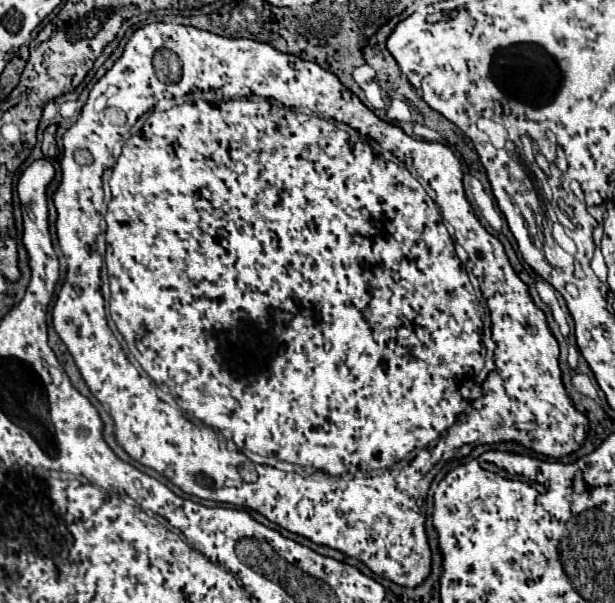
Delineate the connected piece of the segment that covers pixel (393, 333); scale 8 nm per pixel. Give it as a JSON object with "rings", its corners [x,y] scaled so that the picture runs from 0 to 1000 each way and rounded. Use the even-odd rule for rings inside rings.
{"rings":[[[246,38],[246,41],[236,41],[236,45],[229,45],[229,48],[223,48],[223,51],[220,51],[220,55],[216,55],[216,61],[213,61],[213,65],[210,65],[210,71],[207,71],[207,75],[203,75],[203,85],[200,85],[200,91],[197,91],[197,98],[193,98],[193,101],[190,101],[190,104],[187,104],[187,108],[184,108],[184,111],[180,111],[180,114],[177,114],[177,118],[174,118],[174,121],[171,121],[171,128],[167,128],[167,131],[164,131],[164,134],[161,134],[161,138],[158,138],[158,141],[154,141],[154,144],[151,144],[151,148],[148,148],[148,158],[145,158],[145,164],[141,164],[141,171],[138,171],[138,177],[135,177],[135,187],[132,187],[132,194],[128,194],[128,197],[125,197],[125,204],[122,204],[122,207],[119,207],[119,211],[115,211],[115,214],[112,214],[112,217],[109,217],[109,221],[106,221],[106,227],[102,227],[102,240],[106,240],[106,257],[102,257],[102,267],[99,267],[99,284],[102,284],[102,297],[99,297],[99,307],[96,307],[96,313],[93,313],[93,317],[89,317],[89,323],[86,323],[86,333],[89,333],[89,343],[93,343],[93,353],[96,353],[96,360],[93,360],[93,390],[96,390],[96,410],[99,410],[99,416],[102,416],[102,423],[106,423],[106,430],[109,430],[109,463],[106,463],[106,469],[102,469],[102,476],[99,476],[99,483],[96,483],[96,489],[93,489],[93,499],[89,499],[89,501],[88,501],[88,507],[86,507],[86,542],[89,542],[89,549],[93,549],[93,556],[96,556],[96,559],[99,559],[99,566],[102,566],[102,569],[106,569],[106,572],[109,572],[109,579],[112,579],[112,585],[115,585],[115,592],[119,592],[119,599],[122,599],[122,605],[125,605],[125,609],[128,609],[128,615],[132,615],[132,622],[135,622],[135,629],[138,629],[138,635],[141,635],[141,642],[145,642],[145,645],[148,645],[148,652],[151,652],[151,655],[154,655],[154,658],[158,658],[158,662],[161,662],[161,665],[164,665],[164,668],[167,668],[167,672],[174,672],[174,675],[177,675],[177,685],[180,685],[180,692],[184,692],[184,698],[187,698],[187,725],[190,725],[190,735],[193,735],[193,738],[197,738],[197,741],[200,741],[200,745],[203,745],[203,748],[207,748],[207,755],[210,755],[210,758],[213,758],[213,761],[220,761],[220,765],[226,765],[226,768],[229,768],[229,771],[236,771],[236,774],[246,774],[246,778],[252,778],[252,781],[255,781],[255,784],[262,784],[262,788],[268,788],[268,791],[272,791],[272,794],[275,794],[275,798],[278,798],[278,801],[281,801],[281,804],[288,804],[288,808],[291,808],[291,811],[294,811],[294,814],[298,814],[298,818],[304,818],[304,821],[317,821],[317,824],[324,824],[324,828],[337,828],[337,831],[356,831],[356,834],[376,834],[376,837],[385,837],[385,841],[398,841],[398,844],[411,844],[411,847],[418,847],[418,851],[424,851],[424,854],[431,854],[431,857],[434,857],[434,861],[437,861],[437,864],[444,864],[444,867],[450,867],[450,871],[457,871],[457,874],[460,874],[460,877],[467,877],[467,881],[473,881],[473,884],[483,884],[483,887],[489,887],[489,891],[499,891],[499,894],[506,894],[506,897],[509,897],[509,900],[515,900],[515,904],[532,904],[532,907],[538,907],[538,910],[551,910],[551,914],[558,914],[558,917],[561,917],[561,920],[567,920],[567,924],[580,924],[580,927],[584,927],[584,930],[590,930],[590,934],[593,934],[593,937],[597,937],[597,940],[600,940],[600,944],[603,944],[603,947],[607,947],[607,950],[610,950],[610,954],[626,954],[626,960],[633,960],[633,964],[639,964],[639,967],[646,967],[646,970],[655,970],[655,973],[678,973],[678,970],[685,970],[685,967],[688,967],[688,964],[691,964],[691,960],[694,960],[694,954],[698,954],[698,947],[701,947],[701,914],[698,914],[698,900],[694,900],[694,887],[691,887],[691,874],[688,874],[688,867],[691,867],[691,844],[688,844],[688,834],[691,834],[691,824],[694,824],[694,814],[698,814],[698,804],[701,804],[701,798],[704,798],[704,791],[707,791],[707,788],[711,788],[711,784],[714,784],[714,781],[717,781],[717,778],[720,778],[720,774],[724,774],[724,771],[727,771],[727,768],[730,768],[730,765],[737,765],[737,761],[750,761],[750,758],[756,758],[756,755],[763,755],[763,751],[766,751],[766,745],[769,745],[769,741],[772,741],[772,738],[782,738],[782,735],[811,735],[811,731],[841,731],[841,735],[847,735],[847,738],[854,738],[854,741],[857,741],[857,745],[867,745],[867,748],[873,748],[873,751],[880,751],[880,755],[889,755],[889,758],[902,758],[902,761],[906,761],[906,758],[915,758],[915,755],[925,755],[925,751],[932,751],[932,748],[938,748],[938,745],[941,745],[941,735],[935,735],[935,728],[932,728],[932,715],[935,715],[935,708],[938,708],[938,705],[941,705],[941,701],[954,701],[954,692],[951,692],[951,688],[948,688],[948,685],[941,685],[941,682],[938,682],[938,678],[935,678],[935,675],[932,675],[932,672],[928,672],[928,665],[925,665],[925,662],[922,662],[922,658],[925,658],[925,655],[922,655],[922,648],[919,648],[919,638],[915,638],[915,632],[912,632],[912,612],[909,612],[909,572],[906,572],[906,566],[902,566],[902,559],[899,559],[899,556],[896,556],[896,549],[893,549],[893,542],[889,542],[889,529],[886,529],[886,519],[883,519],[883,516],[880,516],[880,512],[873,512],[873,509],[870,509],[870,502],[867,502],[867,499],[863,499],[863,493],[860,493],[860,483],[857,483],[857,473],[854,473],[854,469],[850,469],[850,466],[847,466],[847,463],[844,463],[844,459],[841,459],[841,453],[837,453],[837,449],[834,449],[834,443],[831,443],[831,436],[828,436],[828,430],[824,430],[824,423],[821,423],[821,413],[818,413],[818,406],[815,406],[815,403],[811,403],[811,396],[805,396],[805,393],[802,393],[802,390],[798,390],[798,386],[792,386],[792,383],[789,383],[789,376],[785,376],[785,373],[782,373],[782,370],[779,370],[779,363],[776,363],[776,357],[772,357],[772,353],[769,353],[769,347],[766,347],[766,337],[763,337],[763,333],[759,333],[759,327],[756,327],[756,317],[753,317],[753,284],[750,284],[750,270],[746,270],[746,267],[743,267],[743,260],[740,260],[740,257],[737,257],[737,250],[733,250],[733,247],[730,247],[730,244],[727,244],[727,240],[717,240],[717,237],[694,237],[694,234],[681,234],[681,231],[668,231],[668,227],[665,227],[665,224],[659,224],[659,221],[655,221],[655,214],[652,214],[652,211],[646,211],[646,207],[639,207],[639,204],[629,204],[629,201],[623,201],[623,197],[616,197],[616,194],[613,194],[613,191],[610,191],[610,187],[607,187],[607,184],[603,184],[603,181],[597,181],[597,177],[593,177],[593,174],[590,174],[590,171],[587,171],[587,167],[584,167],[584,164],[580,164],[580,161],[577,161],[577,158],[571,158],[571,154],[564,154],[564,151],[561,151],[561,144],[558,144],[558,141],[554,141],[554,134],[551,134],[551,131],[548,131],[548,128],[545,128],[545,124],[541,124],[541,121],[535,121],[535,118],[528,118],[528,114],[525,114],[525,111],[519,111],[519,108],[515,108],[515,104],[506,104],[506,101],[493,101],[493,98],[486,98],[486,95],[480,95],[480,91],[467,91],[467,88],[457,88],[457,85],[450,85],[450,81],[444,81],[444,78],[441,78],[441,75],[434,75],[434,71],[421,71],[421,68],[408,68],[408,65],[366,65],[366,61],[356,61],[356,58],[346,58],[346,55],[340,55],[340,51],[327,51],[327,48],[317,48],[317,45],[301,45],[301,41],[281,41],[281,38]],[[333,151],[346,151],[346,154],[350,154],[350,164],[346,164],[346,167],[333,167],[333,164],[330,164],[330,154],[333,154]],[[262,164],[281,164],[281,167],[288,167],[288,171],[291,171],[291,174],[281,174],[281,177],[278,177],[278,181],[272,181],[272,184],[255,184],[255,181],[252,181],[252,174],[255,174],[255,171],[259,171],[259,167],[262,167]],[[167,177],[190,177],[190,181],[200,181],[200,184],[203,184],[203,191],[207,191],[207,204],[203,204],[203,207],[200,207],[200,211],[190,211],[190,207],[180,207],[180,204],[177,204],[177,201],[174,201],[174,197],[171,197],[171,191],[167,191]],[[548,207],[564,207],[564,211],[571,211],[571,214],[577,214],[577,217],[580,217],[580,231],[577,231],[577,227],[571,227],[571,224],[567,224],[567,221],[564,221],[564,217],[554,217],[554,214],[551,214],[551,211],[548,211]],[[220,214],[229,214],[229,221],[226,221],[226,224],[216,224],[216,227],[213,227],[213,231],[210,231],[210,224],[213,224],[213,221],[216,221],[216,217],[220,217]],[[122,247],[141,247],[141,250],[145,250],[145,254],[148,254],[148,257],[150,257],[150,259],[151,259],[151,269],[150,269],[150,270],[148,270],[148,272],[146,272],[146,274],[137,274],[137,275],[135,275],[135,274],[128,274],[128,270],[122,270],[122,264],[119,264],[119,254],[122,254]],[[623,247],[626,247],[626,250],[636,250],[636,254],[639,254],[639,257],[642,257],[642,260],[646,260],[646,264],[649,264],[649,267],[655,267],[655,270],[642,270],[642,267],[633,267],[633,264],[626,264],[626,260],[623,260]],[[174,277],[184,277],[184,333],[180,333],[180,337],[177,337],[177,350],[174,350],[174,360],[171,360],[171,363],[174,363],[174,420],[171,420],[171,430],[167,430],[167,423],[169,423],[169,416],[167,416],[167,420],[166,420],[166,423],[164,423],[164,416],[161,416],[161,393],[164,393],[164,396],[167,396],[167,393],[171,393],[171,363],[167,363],[167,353],[164,353],[164,343],[167,343],[167,317],[164,317],[164,300],[167,300],[167,297],[164,297],[164,294],[167,294],[167,284],[171,284],[171,280],[174,280]],[[665,280],[668,280],[668,284],[675,284],[675,290],[678,290],[678,294],[681,294],[681,297],[688,297],[688,300],[694,300],[694,303],[698,303],[698,307],[689,307],[689,308],[691,308],[691,310],[689,310],[689,313],[688,313],[688,310],[685,310],[685,303],[681,303],[681,300],[678,300],[678,294],[675,294],[675,290],[672,290],[672,287],[668,287],[668,284],[665,284]],[[709,320],[711,320],[711,340],[714,340],[714,350],[717,350],[717,357],[720,357],[720,360],[724,360],[724,363],[727,363],[727,367],[730,367],[730,370],[733,370],[733,373],[737,373],[737,376],[740,376],[740,390],[737,390],[737,388],[738,388],[738,378],[737,378],[737,376],[735,376],[735,375],[733,375],[733,373],[730,373],[730,371],[728,371],[728,370],[725,370],[725,368],[720,368],[720,371],[722,371],[722,373],[724,373],[724,375],[725,375],[725,378],[727,378],[727,380],[724,380],[724,376],[720,376],[720,373],[717,373],[717,370],[714,370],[714,363],[711,363],[711,360],[707,360],[707,357],[711,357],[711,353],[704,353],[704,340],[707,340],[707,337],[704,337],[704,333],[709,333]],[[727,381],[728,381],[728,385],[730,385],[730,388],[732,388],[732,390],[733,390],[733,391],[737,391],[737,396],[740,396],[740,400],[743,400],[743,403],[746,403],[746,406],[740,406],[740,416],[737,416],[737,396],[733,396],[733,393],[730,393],[730,390],[711,390],[711,386],[727,386]],[[761,423],[763,423],[763,439],[766,439],[766,448],[761,448],[761,449],[756,449],[756,446],[753,446],[753,439],[754,439],[754,443],[756,443],[756,444],[759,444],[759,443],[758,443],[758,434],[759,434],[759,430],[761,430]],[[167,493],[169,493],[169,494],[171,494],[171,498],[174,498],[174,499],[172,499],[172,501],[174,501],[174,504],[176,504],[176,502],[177,502],[177,499],[176,499],[176,498],[179,498],[179,493],[180,493],[180,526],[184,526],[184,532],[187,532],[187,536],[185,536],[185,534],[184,534],[184,532],[182,532],[182,531],[180,531],[180,529],[179,529],[179,531],[177,531],[177,539],[179,539],[179,544],[180,544],[180,546],[177,546],[177,539],[174,539],[174,526],[171,526],[171,499],[167,499]],[[792,509],[795,509],[795,519],[798,519],[798,536],[787,536],[787,546],[785,546],[785,526],[789,526],[789,519],[790,519],[790,521],[792,521],[792,522],[793,522],[793,521],[795,521],[795,519],[793,519],[793,511],[792,511]],[[190,546],[193,546],[193,549],[197,549],[197,552],[200,552],[200,559],[203,559],[203,562],[207,562],[207,569],[210,569],[210,579],[213,579],[213,585],[216,585],[216,589],[220,589],[220,595],[223,595],[223,599],[226,599],[226,602],[229,602],[229,607],[228,607],[228,605],[226,605],[226,602],[223,602],[223,599],[221,599],[221,597],[220,597],[220,595],[218,595],[218,592],[216,592],[216,590],[215,590],[215,589],[213,589],[213,587],[211,587],[211,585],[210,585],[210,587],[208,587],[208,592],[210,592],[210,595],[211,595],[211,599],[213,599],[213,600],[215,600],[215,602],[218,602],[218,605],[220,605],[220,609],[221,609],[221,610],[223,610],[223,612],[224,612],[224,615],[223,615],[223,612],[220,612],[220,609],[216,609],[216,605],[213,605],[213,602],[210,602],[210,595],[207,595],[207,589],[203,589],[203,582],[200,582],[200,577],[202,577],[202,579],[203,579],[203,580],[205,580],[205,582],[207,582],[207,580],[208,580],[208,572],[207,572],[207,569],[205,569],[205,567],[203,567],[203,564],[202,564],[202,561],[200,561],[200,559],[198,559],[198,556],[197,556],[197,554],[195,554],[195,551],[193,551],[193,549],[192,549],[192,547],[190,547]],[[231,609],[233,609],[233,612],[236,612],[236,615],[239,615],[239,622],[242,622],[242,625],[246,625],[246,629],[249,629],[249,632],[252,632],[252,635],[259,635],[259,642],[262,642],[262,645],[268,645],[268,648],[272,648],[272,652],[278,652],[278,655],[281,655],[281,658],[285,658],[285,662],[288,662],[288,668],[291,668],[291,675],[294,675],[294,678],[298,678],[298,682],[294,682],[294,678],[288,678],[288,675],[278,675],[278,672],[272,672],[272,668],[268,668],[268,665],[265,665],[265,662],[259,662],[259,658],[255,658],[255,652],[252,652],[252,638],[249,638],[249,635],[246,635],[246,629],[242,629],[242,625],[229,625],[229,622],[231,622],[231,624],[237,624],[237,617],[236,617],[236,615],[234,615],[234,614],[233,614],[233,612],[231,612]],[[772,629],[789,629],[789,635],[785,635],[785,658],[779,658],[779,662],[772,662],[772,665],[769,665],[769,682],[756,682],[756,678],[759,678],[759,672],[763,672],[763,648],[766,648],[766,642],[769,642],[769,635],[772,635]],[[915,662],[919,662],[919,668],[922,668],[922,665],[925,665],[925,672],[922,672],[922,675],[919,675],[919,678],[909,678],[909,665],[915,665]],[[685,682],[724,682],[724,685],[720,685],[720,688],[711,688],[711,692],[704,692],[704,695],[691,695],[691,698],[688,698],[688,685],[685,685]],[[301,685],[304,685],[304,688],[311,688],[311,692],[317,692],[317,695],[324,695],[324,698],[327,698],[327,701],[333,701],[333,705],[337,705],[337,708],[324,708],[324,705],[314,705],[314,701],[311,701],[311,698],[307,698],[307,695],[304,695],[304,692],[301,692]],[[359,718],[363,718],[363,721],[366,721],[366,725],[369,725],[369,728],[379,728],[379,731],[382,731],[382,738],[385,738],[385,741],[389,741],[389,745],[392,745],[392,748],[411,748],[411,751],[421,751],[421,755],[428,755],[428,758],[450,758],[450,761],[457,761],[457,765],[467,765],[467,768],[476,768],[476,771],[486,771],[486,774],[509,774],[509,778],[515,778],[515,784],[493,784],[493,781],[489,781],[489,784],[486,784],[486,791],[483,791],[483,781],[476,781],[476,784],[463,784],[463,781],[454,781],[454,778],[447,778],[447,774],[441,774],[441,771],[418,771],[418,784],[421,784],[421,794],[418,794],[418,801],[398,801],[398,798],[395,798],[395,794],[392,794],[392,791],[389,791],[389,781],[385,781],[385,774],[389,774],[389,765],[385,765],[385,761],[382,761],[382,758],[379,758],[379,755],[372,755],[372,745],[369,745],[369,728],[366,728],[366,725],[363,725],[363,721],[359,721]],[[675,745],[681,745],[681,748],[678,748],[678,755],[675,755],[675,761],[668,761],[668,765],[659,765],[659,755],[662,755],[662,751],[668,751],[668,748],[675,748]]]}

